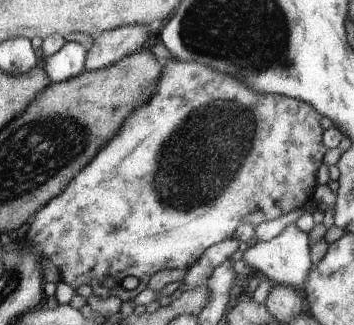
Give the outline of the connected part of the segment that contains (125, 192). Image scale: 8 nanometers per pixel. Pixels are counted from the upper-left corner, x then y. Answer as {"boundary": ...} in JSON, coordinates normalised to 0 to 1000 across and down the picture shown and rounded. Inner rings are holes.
{"boundary":[[[489,169],[460,194],[466,209],[460,209],[458,237],[446,249],[435,292],[398,332],[379,335],[364,366],[345,385],[342,406],[274,471],[266,489],[254,495],[257,508],[246,505],[240,511],[246,520],[234,520],[234,532],[220,532],[223,545],[212,545],[212,557],[201,557],[201,569],[189,569],[189,582],[172,600],[138,615],[127,637],[110,640],[102,665],[93,668],[93,683],[82,689],[73,717],[82,760],[105,782],[144,797],[167,825],[175,865],[201,877],[212,892],[229,877],[251,877],[260,883],[263,908],[288,917],[325,911],[345,920],[347,929],[376,923],[387,908],[387,886],[395,889],[398,902],[415,883],[401,877],[398,846],[415,846],[410,871],[418,871],[421,846],[432,846],[438,834],[458,828],[534,831],[573,785],[585,760],[638,738],[644,729],[655,732],[664,705],[681,686],[709,686],[723,702],[743,680],[794,668],[794,662],[862,634],[862,625],[884,606],[884,588],[895,569],[895,520],[907,514],[912,477],[927,462],[910,425],[907,366],[915,354],[901,348],[898,335],[847,305],[791,295],[788,289],[726,286],[720,274],[703,274],[698,262],[686,262],[669,237],[653,237],[641,225],[619,225],[613,212],[590,212],[568,194],[508,185]],[[364,846],[393,858],[393,883],[379,892],[356,892],[342,877],[342,865]],[[302,852],[319,852],[331,865],[331,877],[319,886],[291,880],[291,865]]]}

